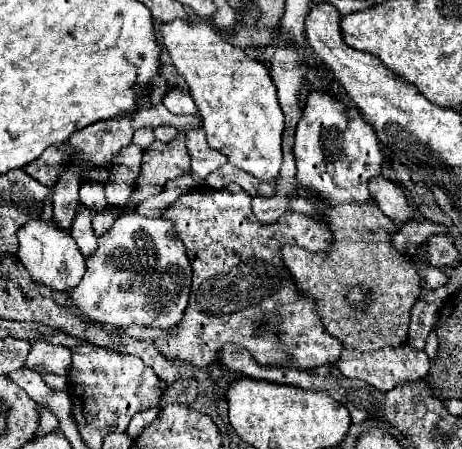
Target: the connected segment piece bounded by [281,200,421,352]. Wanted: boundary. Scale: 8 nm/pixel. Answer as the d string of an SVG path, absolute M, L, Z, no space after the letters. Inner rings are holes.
M325 200L315 202L321 208L319 220L333 234L333 242L327 252L307 252L301 246L289 244L281 246L283 264L291 272L297 292L315 300L323 328L339 338L345 348L373 352L406 343L411 306L419 298L421 280L413 260L389 244L389 234L397 230L397 226L373 202L337 206L331 206ZM355 284L361 284L373 296L369 298L365 312L349 308L345 302L345 290Z

